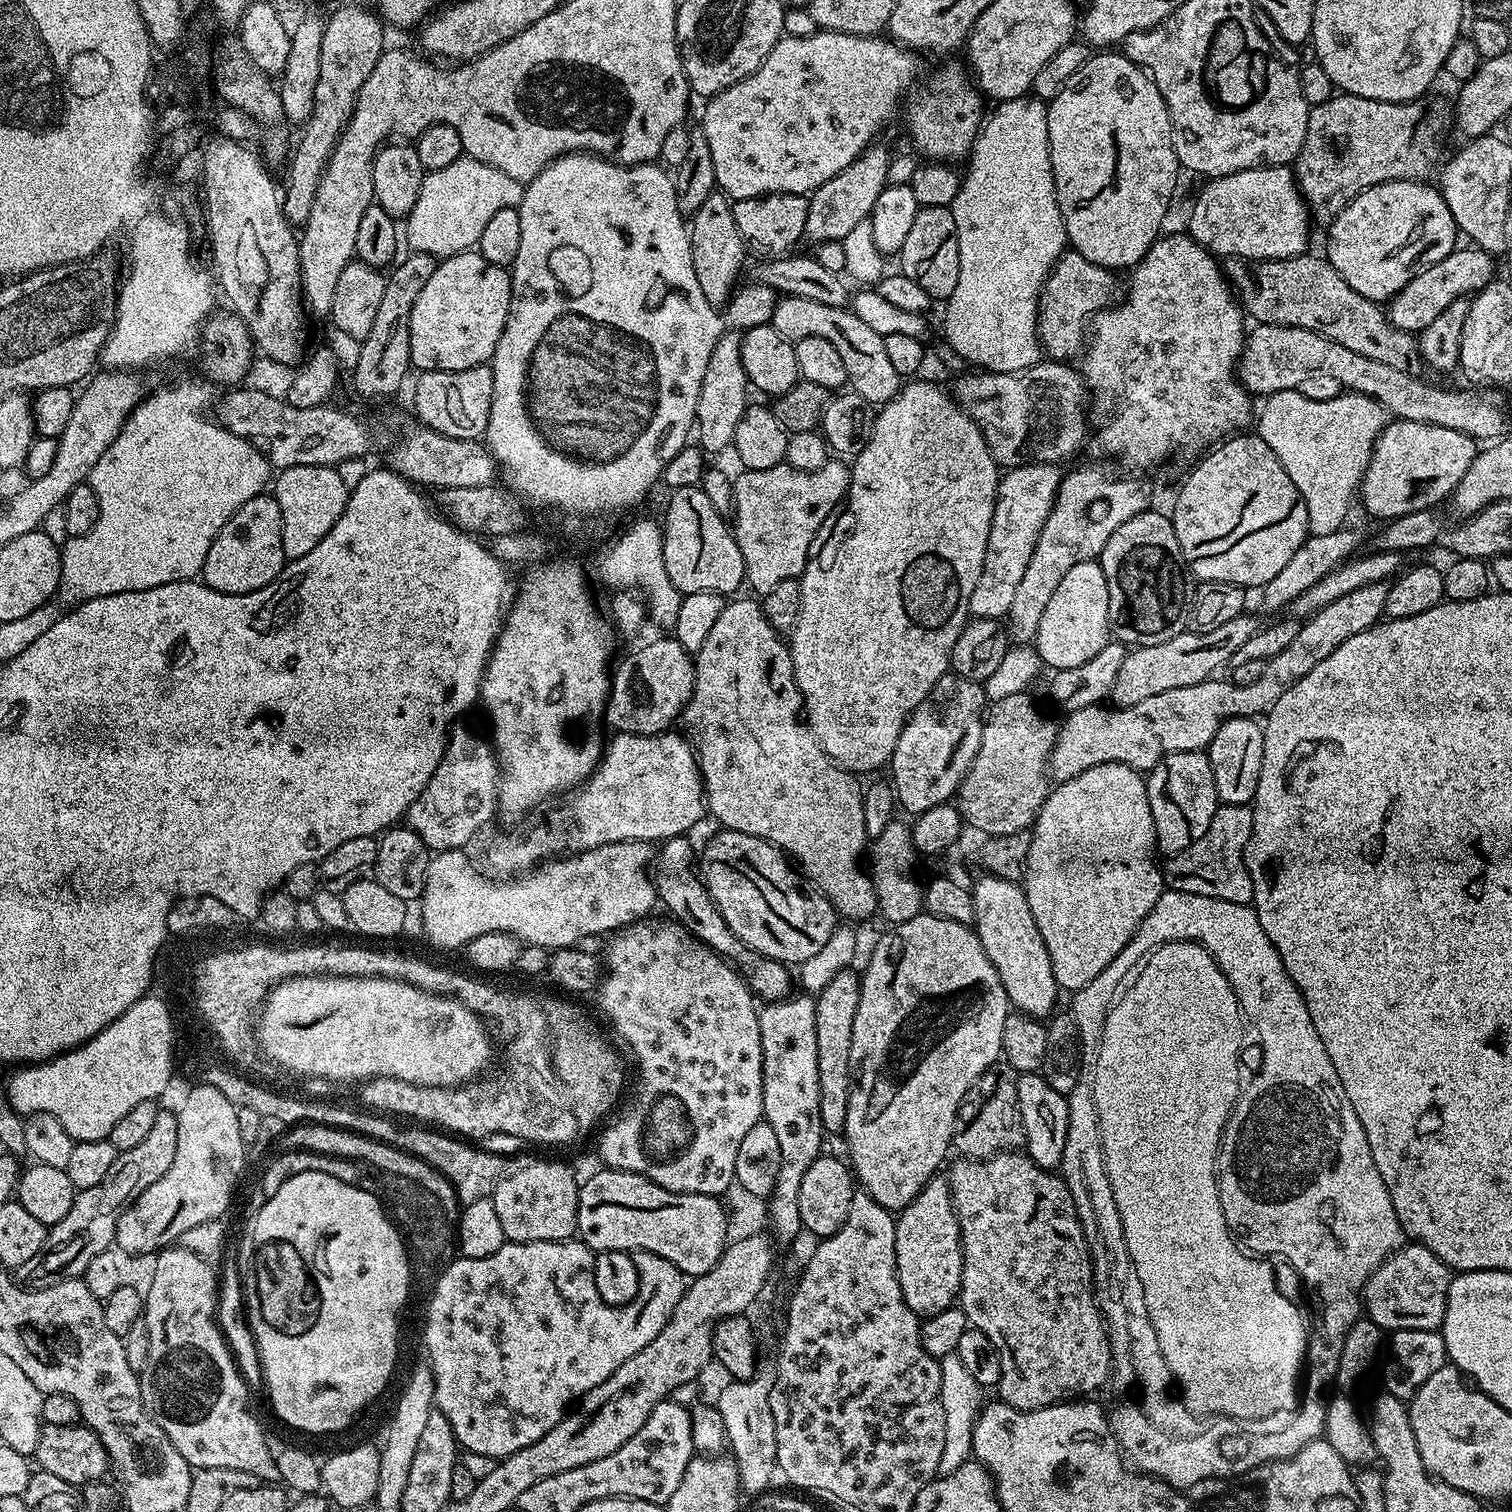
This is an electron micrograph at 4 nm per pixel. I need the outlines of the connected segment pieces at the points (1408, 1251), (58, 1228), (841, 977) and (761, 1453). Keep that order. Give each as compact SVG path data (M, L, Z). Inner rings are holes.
M1415 1242L1405 1243L1396 1249L1391 1256L1386 1259L1374 1270L1374 1274L1364 1284L1362 1293L1362 1308L1366 1311L1367 1319L1382 1330L1389 1333L1398 1330L1440 1330L1444 1326L1444 1315L1446 1314L1446 1298L1450 1290L1450 1282L1453 1273L1448 1265L1443 1264L1430 1249Z
M161 1110L158 1118L154 1118L154 1126L147 1131L146 1138L142 1138L142 1142L138 1142L134 1150L117 1154L114 1166L110 1166L110 1174L106 1174L106 1178L102 1178L98 1186L77 1191L66 1218L48 1228L48 1237L46 1242L42 1242L42 1250L37 1256L30 1258L30 1262L15 1268L15 1279L40 1286L61 1278L79 1277L94 1254L113 1247L121 1209L142 1190L146 1190L146 1186L158 1182L158 1178L162 1178L166 1170L170 1170L170 1162L174 1162L174 1150L178 1150L178 1118L175 1111Z
M847 967L834 974L830 982L815 997L816 1033L818 1034L818 1090L820 1101L818 1110L822 1114L825 1133L843 1133L846 1126L846 1110L850 1110L850 1090L852 1089L852 1059L850 1042L854 1034L854 1014L858 1014L860 997L860 976Z
M778 1354L761 1355L754 1376L749 1380L729 1381L714 1400L724 1423L727 1445L739 1472L743 1493L765 1493L777 1467L777 1427L770 1411L770 1391L778 1374ZM731 1448L731 1449L730 1449Z

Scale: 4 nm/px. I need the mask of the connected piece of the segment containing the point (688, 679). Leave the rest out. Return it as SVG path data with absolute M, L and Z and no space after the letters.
M668 638L668 640L652 640L649 644L644 644L641 646L637 652L632 652L620 665L615 665L614 671L610 676L610 691L608 693L608 698L606 701L606 707L602 713L603 719L608 719L608 724L612 727L612 730L616 732L633 732L635 736L649 736L655 732L662 732L673 727L672 724L681 719L684 707L688 705L688 699L692 696L692 691L694 690L694 682L696 681L696 666L694 663L693 653L687 652L678 641L674 638Z

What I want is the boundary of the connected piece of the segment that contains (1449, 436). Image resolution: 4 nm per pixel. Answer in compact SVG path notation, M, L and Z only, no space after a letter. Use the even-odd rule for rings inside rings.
M1393 419L1380 431L1370 462L1364 468L1358 489L1359 503L1364 503L1365 510L1380 522L1396 520L1402 514L1414 514L1423 508L1435 509L1435 504L1443 500L1445 503L1451 497L1462 474L1470 470L1477 451L1477 441L1458 430Z

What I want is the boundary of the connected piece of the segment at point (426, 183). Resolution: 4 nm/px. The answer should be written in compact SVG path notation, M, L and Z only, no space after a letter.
M465 154L460 159L450 162L450 166L442 166L440 170L425 175L422 186L418 190L418 200L406 218L408 224L408 248L414 252L425 252L437 258L456 256L460 252L475 249L482 238L482 230L486 230L486 222L498 214L503 208L515 208L522 202L525 185L521 181L510 178L510 174L502 174L489 164L483 164Z

